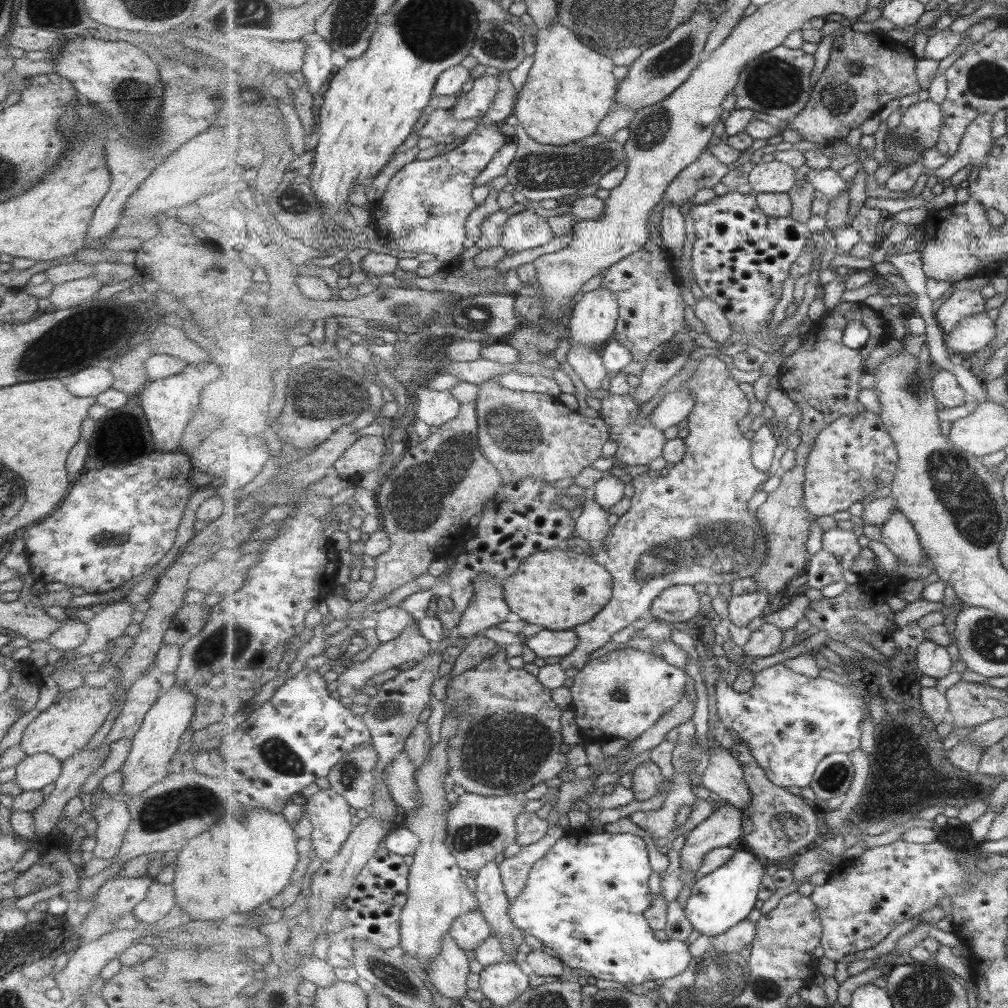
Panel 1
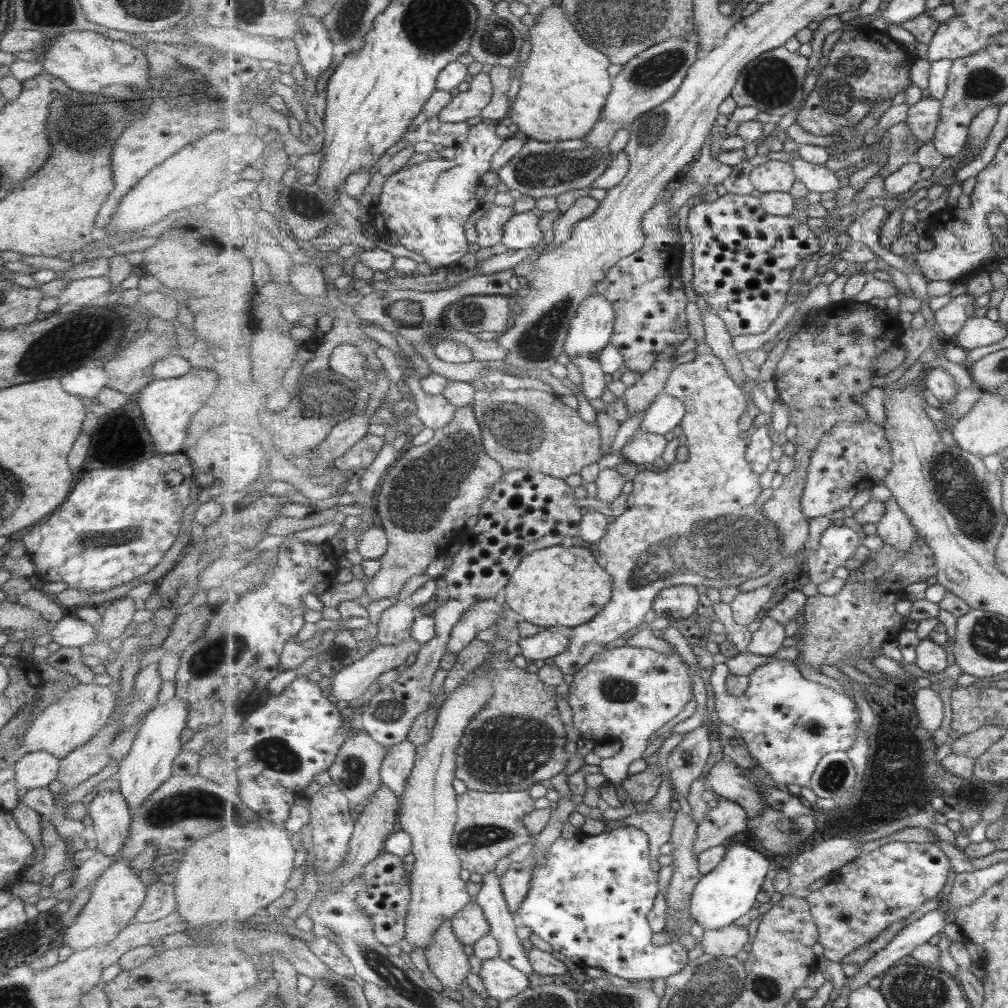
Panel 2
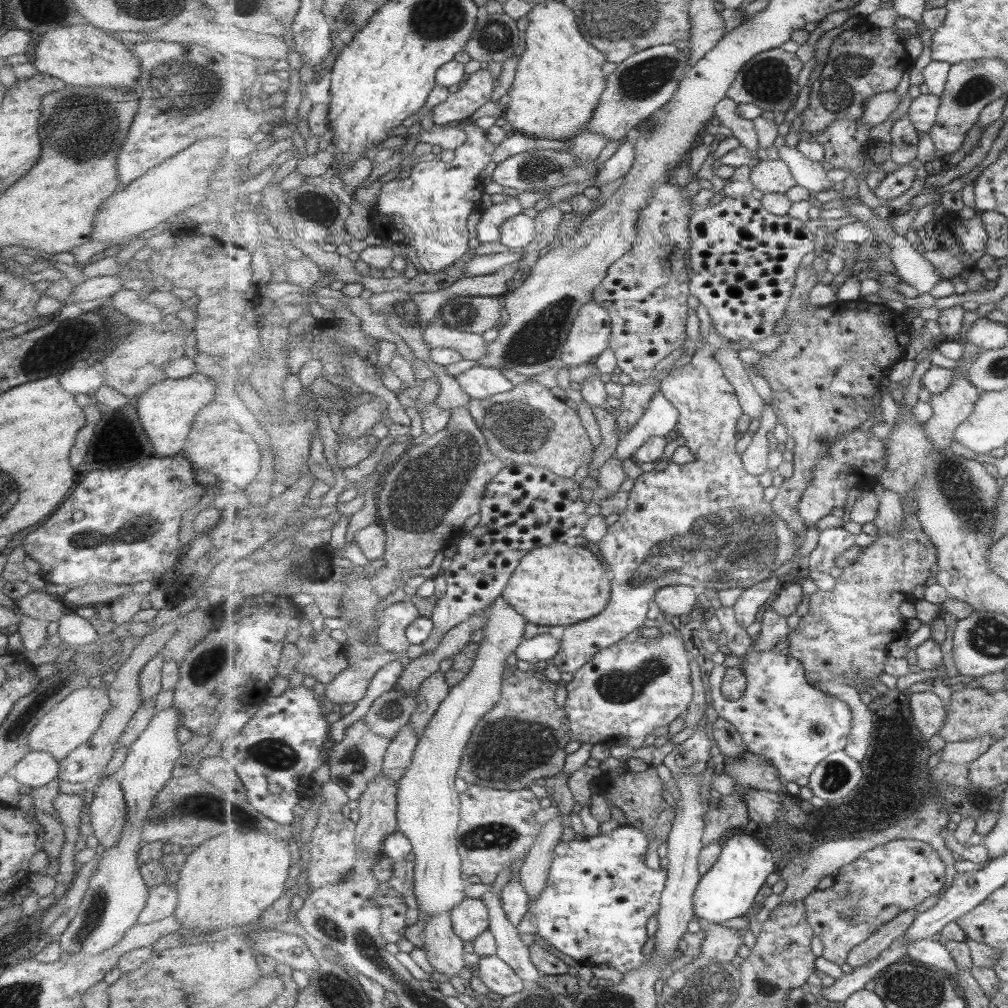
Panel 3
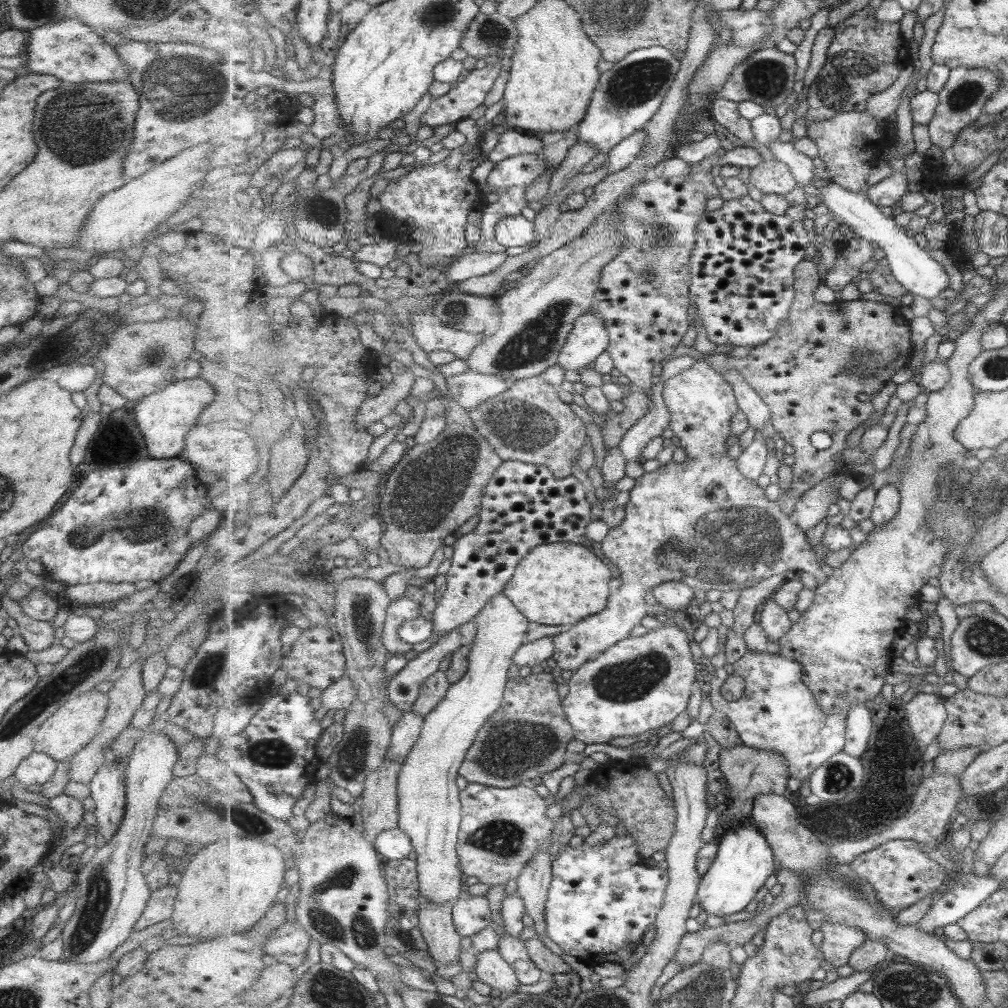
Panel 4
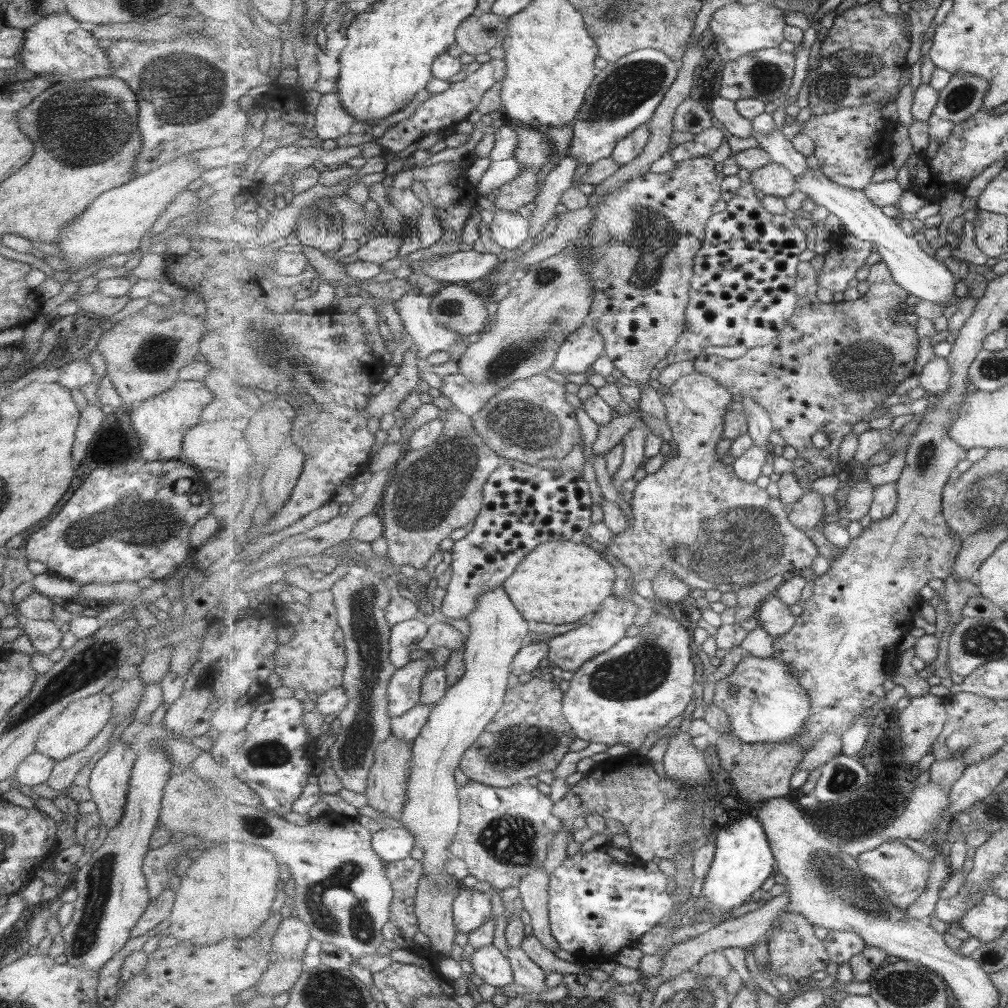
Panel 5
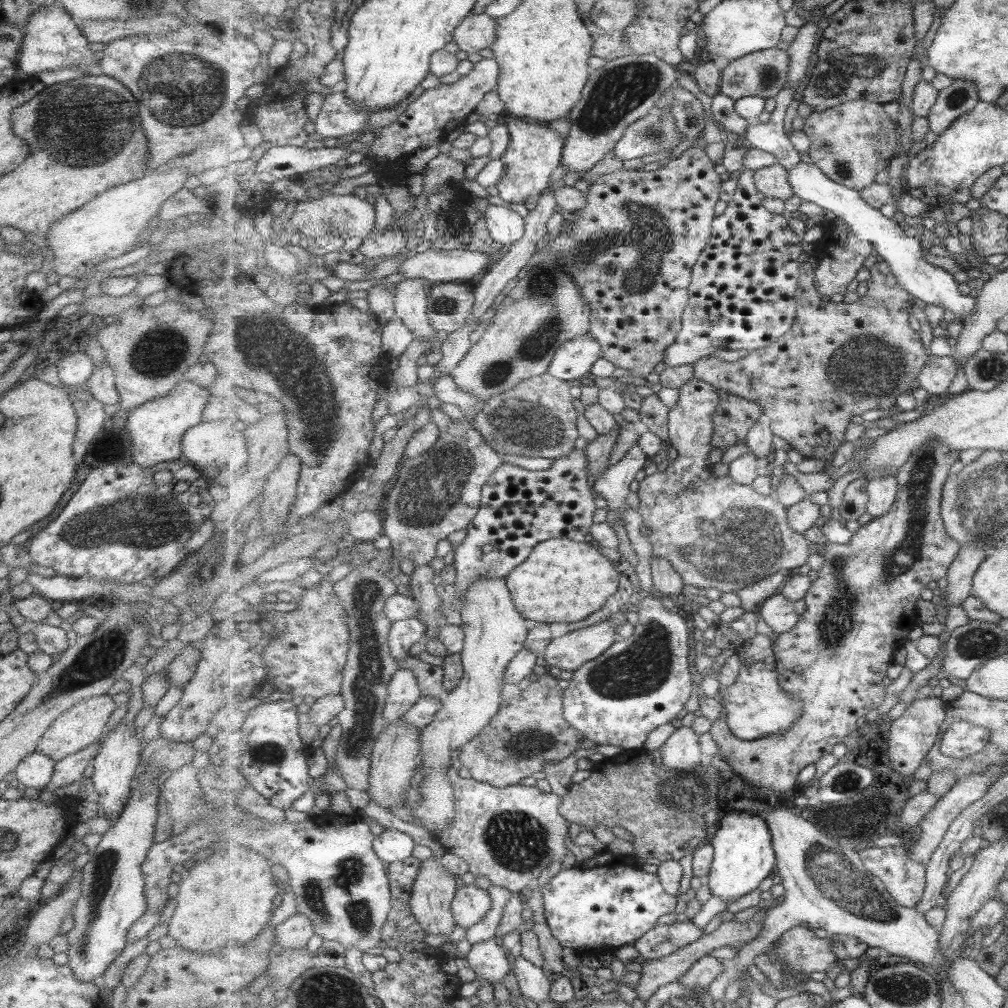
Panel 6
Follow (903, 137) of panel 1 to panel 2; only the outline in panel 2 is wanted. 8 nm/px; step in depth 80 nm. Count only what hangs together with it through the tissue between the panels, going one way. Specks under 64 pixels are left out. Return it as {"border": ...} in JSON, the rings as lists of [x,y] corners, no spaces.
{"border":[[[931,96],[922,98],[908,110],[905,124],[909,124],[913,136],[919,140],[919,148],[927,142],[934,142],[937,126],[941,122],[942,102]]]}

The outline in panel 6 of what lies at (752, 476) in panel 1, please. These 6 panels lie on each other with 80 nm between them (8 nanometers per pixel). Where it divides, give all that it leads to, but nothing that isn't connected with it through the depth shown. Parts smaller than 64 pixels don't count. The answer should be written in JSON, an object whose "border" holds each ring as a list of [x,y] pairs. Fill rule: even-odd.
{"border":[[[693,377],[683,388],[681,389],[681,398],[678,404],[670,409],[669,413],[669,428],[670,428],[670,442],[678,452],[678,457],[671,464],[665,464],[656,473],[647,475],[639,482],[640,491],[639,506],[637,511],[643,518],[643,525],[646,525],[651,529],[649,536],[644,536],[647,541],[652,545],[653,558],[664,558],[669,560],[671,564],[676,568],[678,572],[685,578],[686,584],[697,586],[699,588],[705,588],[707,590],[707,598],[709,600],[718,600],[723,593],[739,592],[741,589],[757,584],[757,582],[764,581],[767,578],[773,576],[773,574],[781,573],[784,570],[796,571],[797,568],[807,564],[807,558],[813,554],[811,543],[805,538],[803,534],[799,534],[792,529],[788,523],[788,508],[780,503],[776,496],[761,495],[759,492],[755,492],[751,485],[742,485],[735,482],[729,474],[724,477],[715,477],[712,475],[712,463],[708,461],[709,453],[713,450],[713,436],[715,430],[715,422],[713,420],[717,407],[720,405],[720,393],[719,389],[712,385],[712,383],[705,382],[704,379]],[[617,612],[603,622],[553,639],[547,647],[545,660],[548,666],[575,672],[586,662],[599,658],[617,641],[617,626],[627,622],[625,613]]]}

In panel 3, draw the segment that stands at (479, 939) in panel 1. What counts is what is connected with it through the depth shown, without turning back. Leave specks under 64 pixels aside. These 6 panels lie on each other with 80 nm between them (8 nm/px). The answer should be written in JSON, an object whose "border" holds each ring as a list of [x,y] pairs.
{"border":[[[467,897],[452,908],[454,930],[465,942],[472,942],[490,928],[490,910],[481,898]]]}

